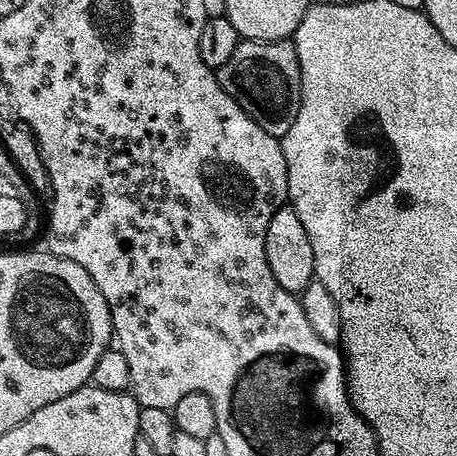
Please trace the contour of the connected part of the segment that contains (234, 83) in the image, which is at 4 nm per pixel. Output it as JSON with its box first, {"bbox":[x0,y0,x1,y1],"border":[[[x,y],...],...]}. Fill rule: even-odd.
{"bbox":[216,38,300,139],"border":[[[280,38],[277,42],[241,40],[230,60],[216,71],[220,87],[247,112],[262,132],[283,139],[294,124],[300,107],[300,65],[295,41]]]}

